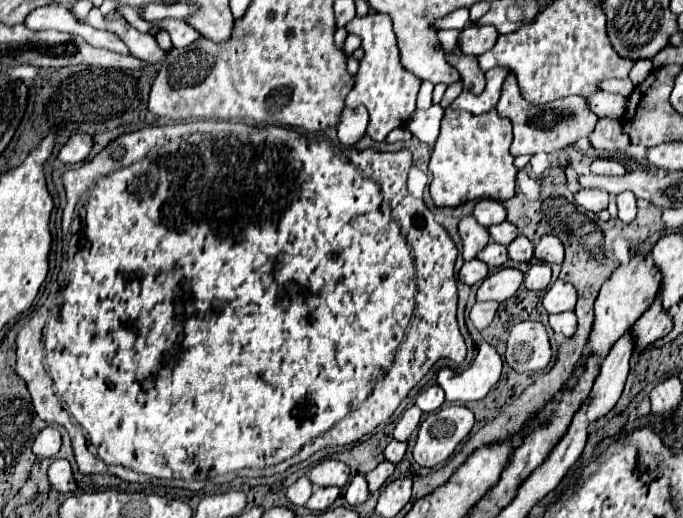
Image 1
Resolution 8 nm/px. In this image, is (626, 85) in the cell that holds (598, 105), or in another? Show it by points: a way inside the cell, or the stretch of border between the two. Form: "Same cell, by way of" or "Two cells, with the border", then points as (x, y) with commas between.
Two cells, with the border (601, 91), (613, 92), (614, 94), (622, 94), (622, 96), (627, 97)

